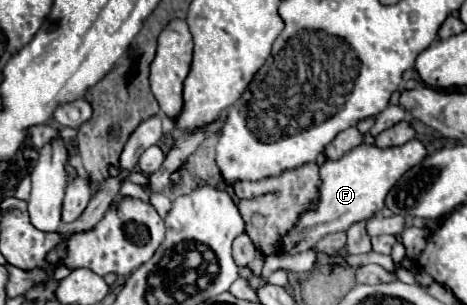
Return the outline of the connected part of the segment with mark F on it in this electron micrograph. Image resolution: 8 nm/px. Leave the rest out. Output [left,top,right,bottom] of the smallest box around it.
[283,139,427,255]

